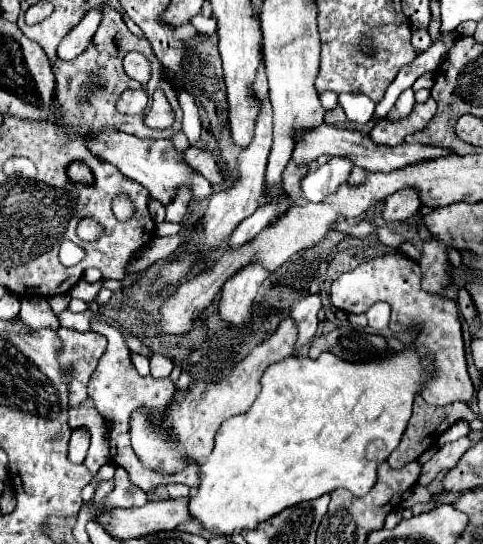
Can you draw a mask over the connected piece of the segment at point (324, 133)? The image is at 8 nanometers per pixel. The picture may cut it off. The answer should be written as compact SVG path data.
M322 123L320 127L316 127L316 131L308 131L308 135L300 135L302 139L296 143L296 151L292 155L292 159L296 163L310 163L314 159L318 159L320 155L340 155L340 157L350 157L354 165L366 169L366 171L396 171L398 167L406 167L410 163L422 161L422 159L436 159L442 155L448 155L450 151L442 151L440 147L424 147L424 145L396 145L396 147L382 147L376 145L368 139L368 135L362 135L358 131L346 131L346 129L336 129L330 127L326 123Z

